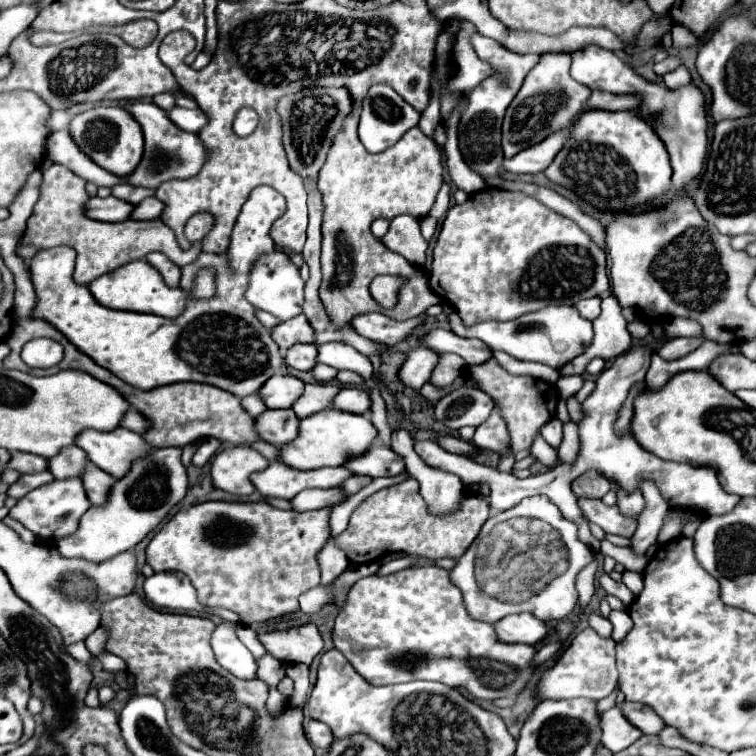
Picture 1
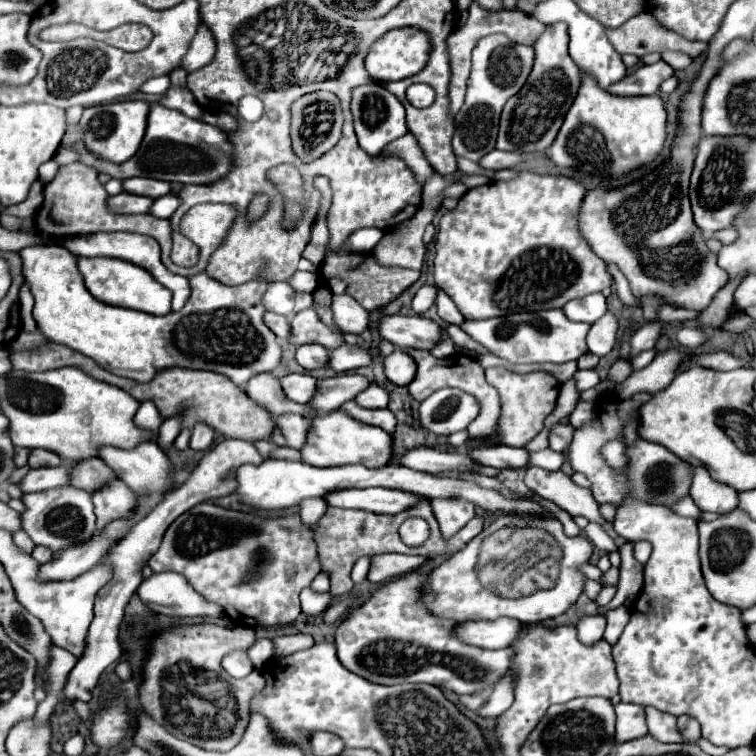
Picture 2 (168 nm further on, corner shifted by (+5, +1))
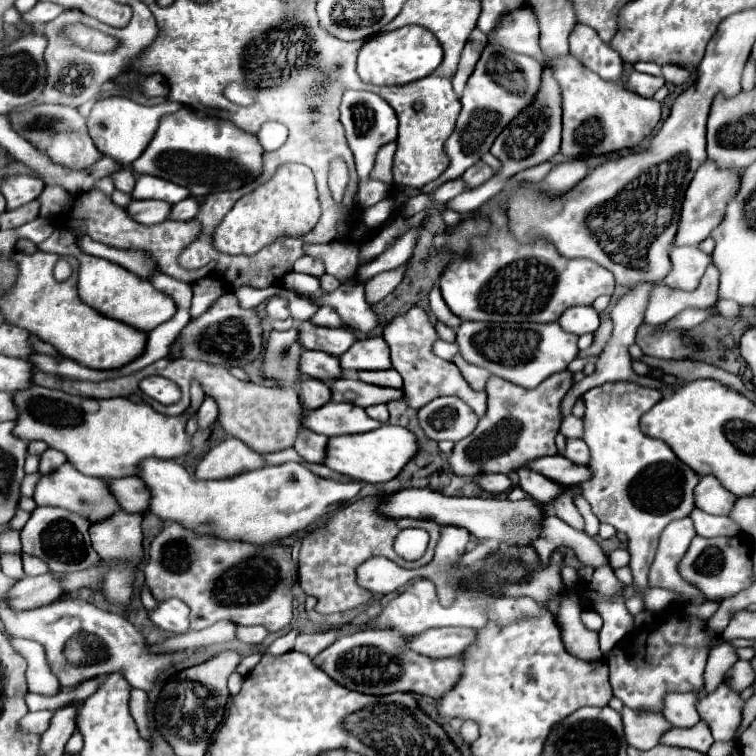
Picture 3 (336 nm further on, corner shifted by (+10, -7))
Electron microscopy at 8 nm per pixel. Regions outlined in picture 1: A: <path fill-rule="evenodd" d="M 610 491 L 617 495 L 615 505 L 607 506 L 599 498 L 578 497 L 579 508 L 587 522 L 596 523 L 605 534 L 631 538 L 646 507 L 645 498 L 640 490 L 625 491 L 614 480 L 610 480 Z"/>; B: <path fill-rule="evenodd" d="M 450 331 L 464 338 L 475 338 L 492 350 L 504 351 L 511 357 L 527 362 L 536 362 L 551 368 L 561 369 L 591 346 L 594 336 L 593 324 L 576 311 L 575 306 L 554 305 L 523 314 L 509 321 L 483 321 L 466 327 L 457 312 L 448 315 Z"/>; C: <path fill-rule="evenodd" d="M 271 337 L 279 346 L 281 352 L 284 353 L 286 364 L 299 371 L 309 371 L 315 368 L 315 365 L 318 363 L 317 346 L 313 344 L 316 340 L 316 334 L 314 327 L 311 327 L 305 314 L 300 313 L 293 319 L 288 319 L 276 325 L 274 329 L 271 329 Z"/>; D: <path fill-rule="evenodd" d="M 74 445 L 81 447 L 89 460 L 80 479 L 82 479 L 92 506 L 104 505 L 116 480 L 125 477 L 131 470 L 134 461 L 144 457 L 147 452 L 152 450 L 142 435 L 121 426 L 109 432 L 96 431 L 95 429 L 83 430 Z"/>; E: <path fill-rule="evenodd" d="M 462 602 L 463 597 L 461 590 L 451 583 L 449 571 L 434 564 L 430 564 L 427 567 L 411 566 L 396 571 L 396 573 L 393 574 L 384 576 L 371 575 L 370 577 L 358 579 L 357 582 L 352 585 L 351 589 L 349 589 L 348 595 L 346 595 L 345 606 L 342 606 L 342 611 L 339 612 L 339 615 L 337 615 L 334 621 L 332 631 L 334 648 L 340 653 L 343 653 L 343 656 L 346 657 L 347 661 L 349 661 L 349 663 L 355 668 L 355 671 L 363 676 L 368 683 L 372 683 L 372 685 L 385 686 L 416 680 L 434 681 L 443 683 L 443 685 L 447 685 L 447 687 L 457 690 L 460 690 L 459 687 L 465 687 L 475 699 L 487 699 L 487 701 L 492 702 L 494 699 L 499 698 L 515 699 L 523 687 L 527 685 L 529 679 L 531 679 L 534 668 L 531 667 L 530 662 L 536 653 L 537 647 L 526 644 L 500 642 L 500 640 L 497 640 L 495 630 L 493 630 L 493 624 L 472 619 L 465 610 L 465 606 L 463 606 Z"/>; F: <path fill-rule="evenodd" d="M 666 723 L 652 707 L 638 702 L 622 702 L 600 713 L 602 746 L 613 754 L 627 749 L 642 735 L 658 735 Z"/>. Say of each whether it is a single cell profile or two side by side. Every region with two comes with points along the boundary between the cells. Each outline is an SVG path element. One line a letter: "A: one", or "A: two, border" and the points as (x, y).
A: two, border (616, 503), (616, 506), (624, 514), (637, 520)
B: one
C: two, border (312, 343), (296, 342), (284, 354)
D: two, border (89, 461), (92, 461), (116, 479)
E: one
F: two, border (617, 706), (629, 720), (643, 734)

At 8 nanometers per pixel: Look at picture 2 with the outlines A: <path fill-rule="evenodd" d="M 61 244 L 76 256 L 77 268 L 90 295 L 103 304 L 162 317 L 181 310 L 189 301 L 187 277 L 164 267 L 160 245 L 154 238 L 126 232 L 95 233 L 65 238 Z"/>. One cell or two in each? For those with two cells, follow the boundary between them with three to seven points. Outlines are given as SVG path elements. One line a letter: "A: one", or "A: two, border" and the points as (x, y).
A: two, border (77, 259), (82, 256), (117, 257), (129, 260), (143, 267), (170, 293), (171, 310)

